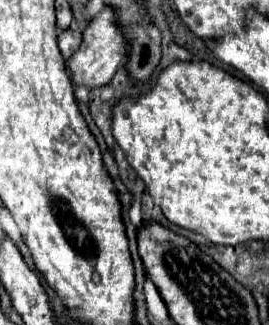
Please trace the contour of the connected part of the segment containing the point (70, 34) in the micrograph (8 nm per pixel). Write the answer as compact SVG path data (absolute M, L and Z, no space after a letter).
M63 30L59 34L59 50L63 54L63 58L69 58L77 46L81 44L81 32L75 32L75 30Z

